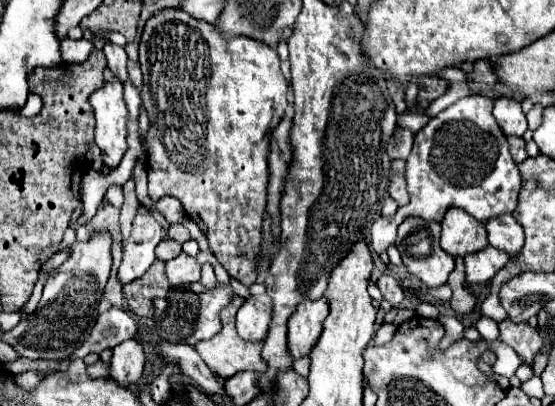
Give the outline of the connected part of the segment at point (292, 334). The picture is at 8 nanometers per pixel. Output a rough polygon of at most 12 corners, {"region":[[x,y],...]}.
{"region":[[304,298],[288,318],[288,350],[310,354],[328,298]]}

